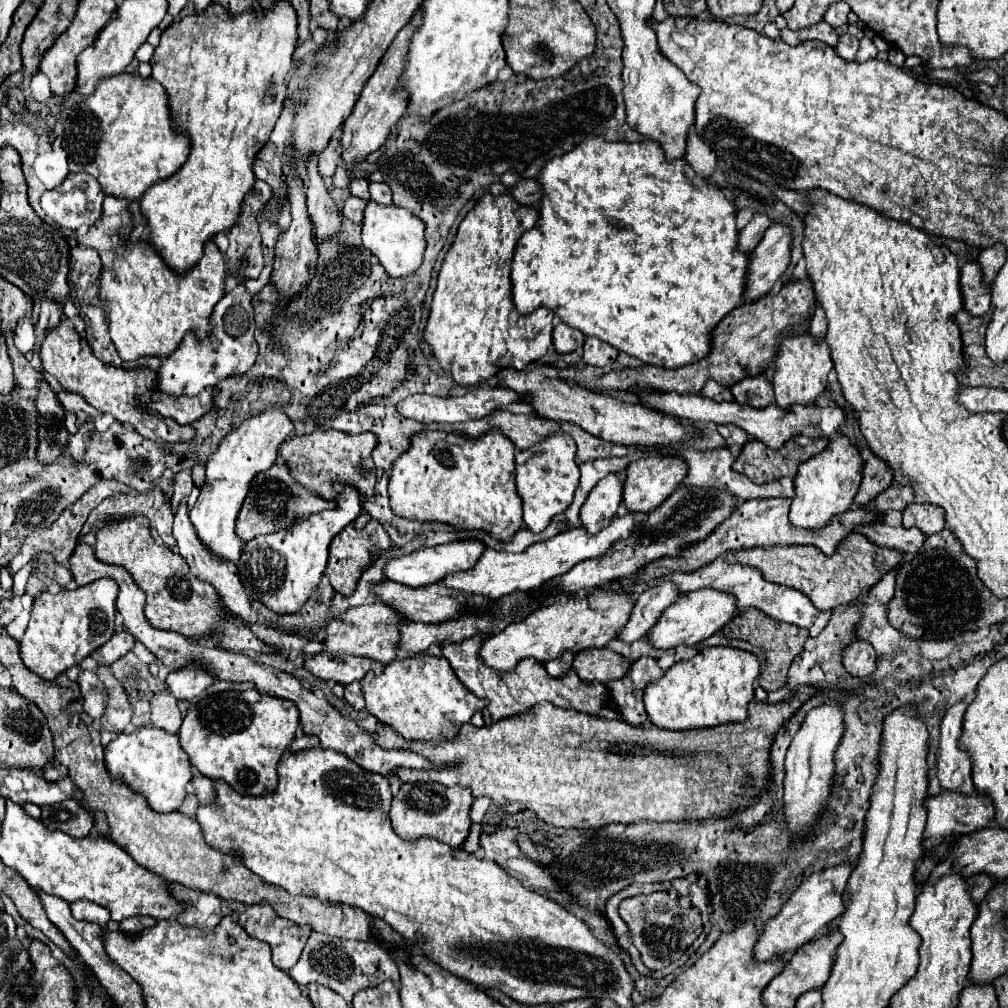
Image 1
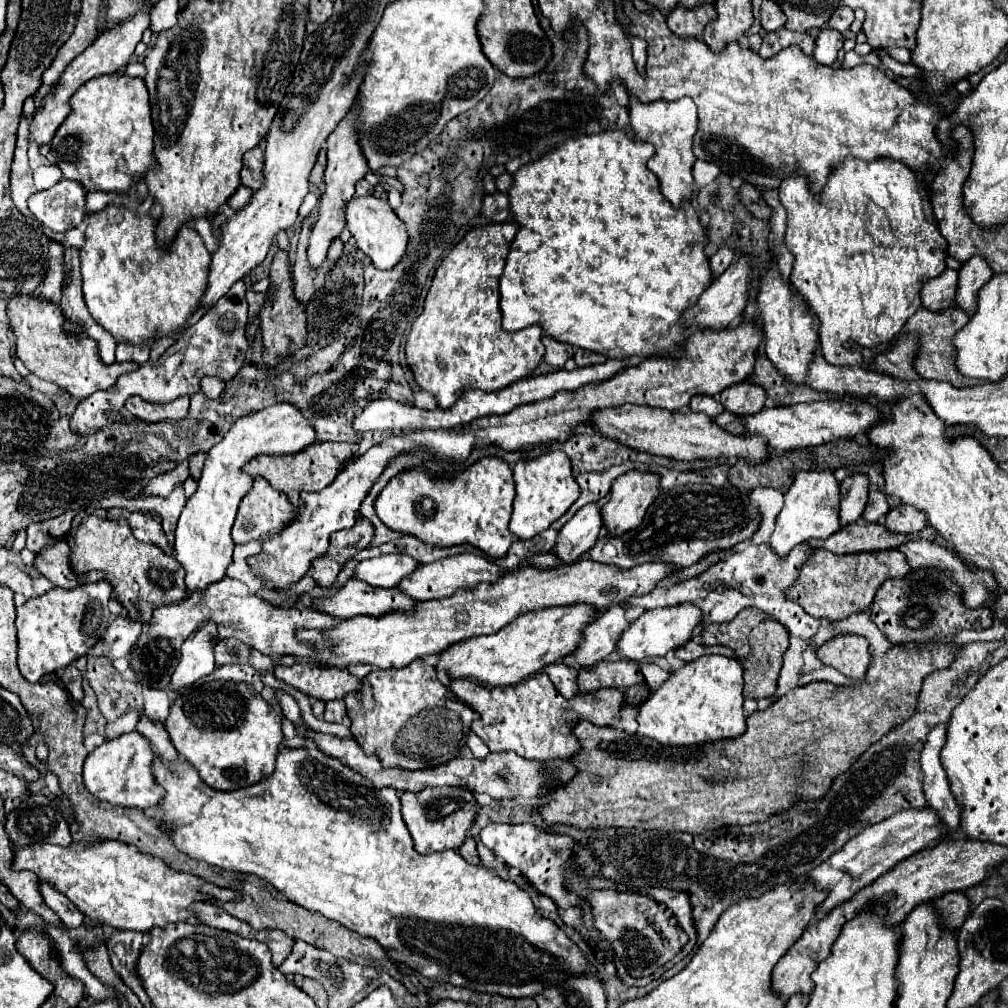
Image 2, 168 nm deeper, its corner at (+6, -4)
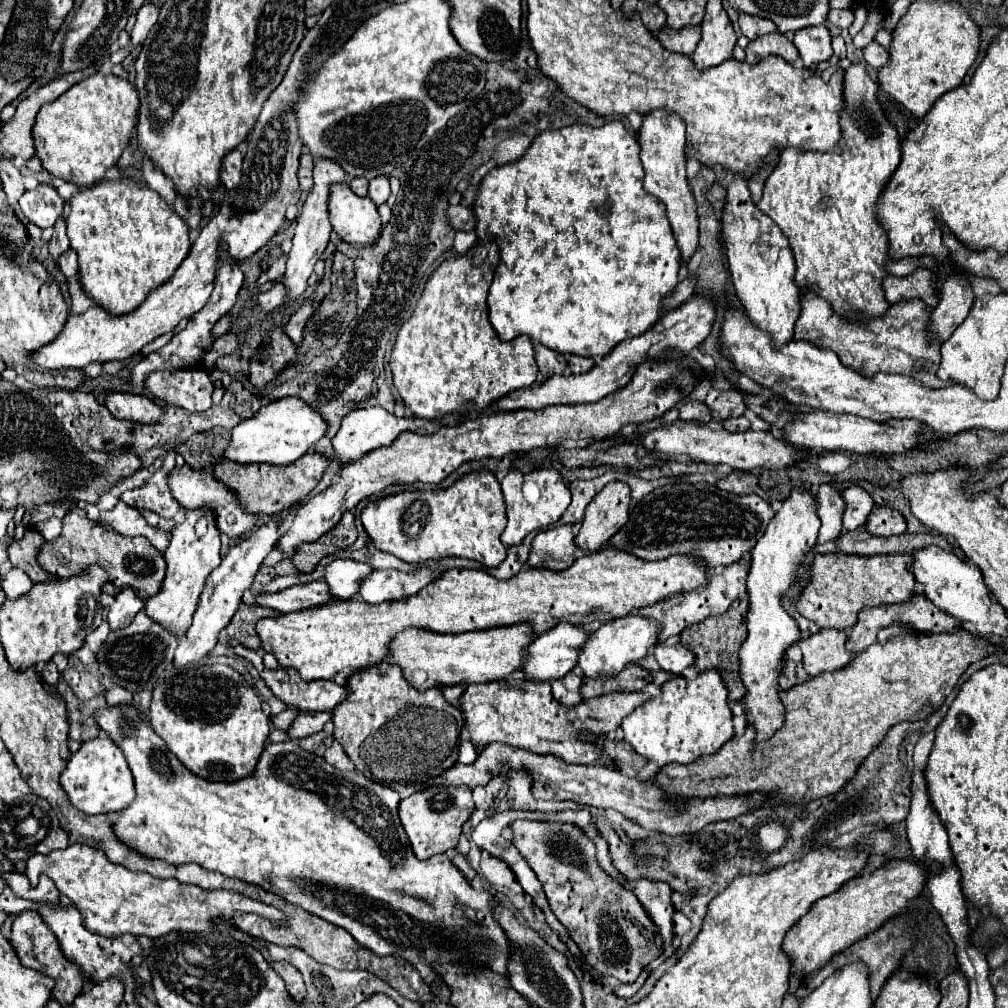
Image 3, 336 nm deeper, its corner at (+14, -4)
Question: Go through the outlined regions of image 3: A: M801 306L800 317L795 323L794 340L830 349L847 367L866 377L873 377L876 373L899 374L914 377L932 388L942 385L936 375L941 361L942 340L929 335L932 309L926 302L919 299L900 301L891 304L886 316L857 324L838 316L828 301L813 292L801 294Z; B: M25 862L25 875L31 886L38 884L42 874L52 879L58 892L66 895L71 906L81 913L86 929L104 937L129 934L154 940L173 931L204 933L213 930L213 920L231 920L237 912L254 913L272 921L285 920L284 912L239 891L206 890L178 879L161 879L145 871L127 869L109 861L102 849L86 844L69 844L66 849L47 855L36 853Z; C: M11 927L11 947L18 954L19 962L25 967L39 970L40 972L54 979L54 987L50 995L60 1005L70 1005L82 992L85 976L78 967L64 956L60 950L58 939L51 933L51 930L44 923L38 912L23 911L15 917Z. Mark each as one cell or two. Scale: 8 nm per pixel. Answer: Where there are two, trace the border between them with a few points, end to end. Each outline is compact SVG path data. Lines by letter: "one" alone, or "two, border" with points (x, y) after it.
A: one
B: one
C: one

